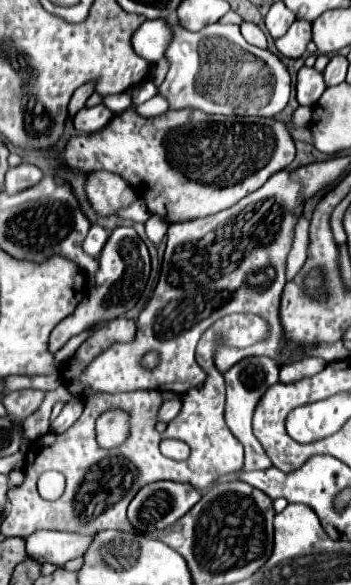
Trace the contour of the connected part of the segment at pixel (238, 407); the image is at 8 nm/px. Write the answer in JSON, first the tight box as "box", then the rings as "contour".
{"box":[225,358,279,470],"contour":[[[245,358],[237,362],[231,370],[225,374],[227,384],[227,406],[225,406],[225,422],[229,430],[239,438],[239,442],[245,446],[245,468],[243,470],[263,470],[271,468],[273,462],[267,456],[265,448],[253,434],[253,410],[257,408],[257,402],[265,394],[265,390],[279,382],[279,366],[271,358]]]}

